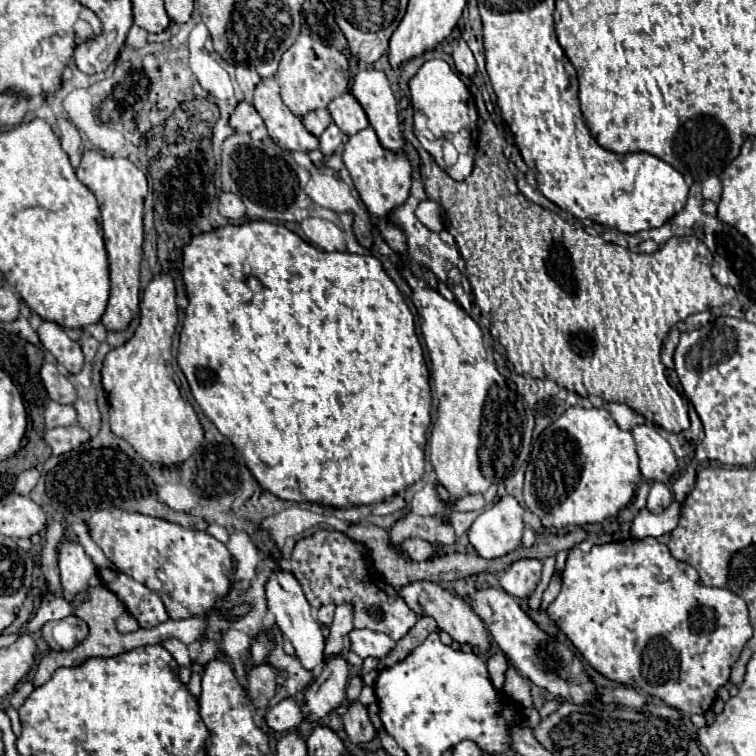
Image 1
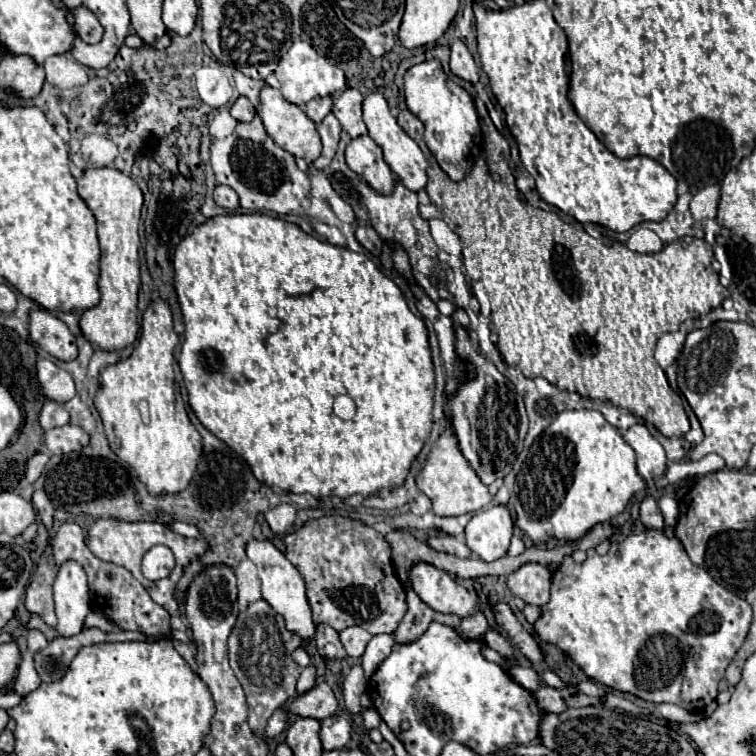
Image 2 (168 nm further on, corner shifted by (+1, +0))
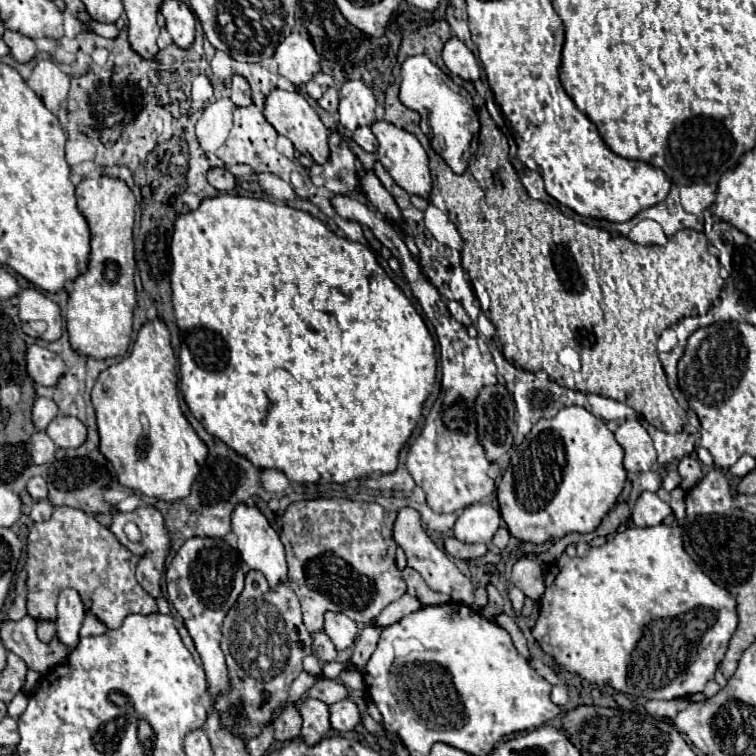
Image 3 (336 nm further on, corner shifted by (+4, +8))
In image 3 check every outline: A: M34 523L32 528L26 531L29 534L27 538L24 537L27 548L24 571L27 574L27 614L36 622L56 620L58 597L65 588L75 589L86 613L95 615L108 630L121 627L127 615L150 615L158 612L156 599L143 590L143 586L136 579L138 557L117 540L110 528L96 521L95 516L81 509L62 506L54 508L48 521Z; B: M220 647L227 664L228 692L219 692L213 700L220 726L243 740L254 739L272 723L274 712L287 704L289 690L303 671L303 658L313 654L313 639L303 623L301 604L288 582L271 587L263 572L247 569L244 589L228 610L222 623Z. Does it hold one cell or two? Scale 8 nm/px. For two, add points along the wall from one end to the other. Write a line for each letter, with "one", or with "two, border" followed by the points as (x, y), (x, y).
A: one
B: one

